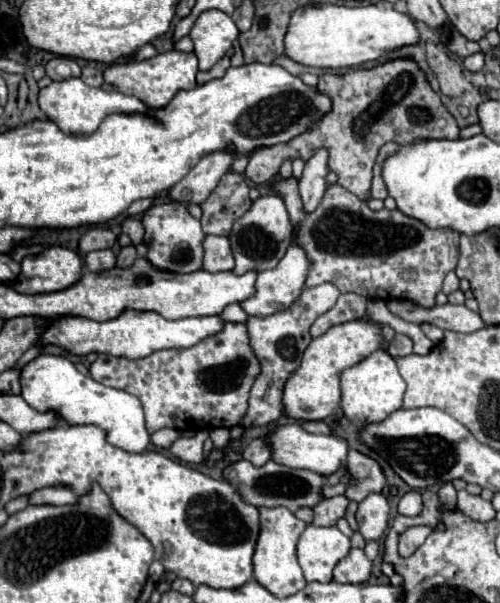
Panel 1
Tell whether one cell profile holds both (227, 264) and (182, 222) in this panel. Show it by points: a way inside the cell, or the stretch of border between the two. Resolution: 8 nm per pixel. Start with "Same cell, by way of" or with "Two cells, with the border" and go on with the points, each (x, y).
Two cells, with the border (202, 269), (202, 261), (204, 256), (204, 248), (202, 247), (202, 243), (206, 235)

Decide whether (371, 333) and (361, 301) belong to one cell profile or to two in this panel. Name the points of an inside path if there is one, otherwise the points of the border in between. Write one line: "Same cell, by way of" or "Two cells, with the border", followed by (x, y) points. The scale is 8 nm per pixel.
Two cells, with the border (312, 338), (322, 336), (329, 328), (337, 324), (367, 318)

